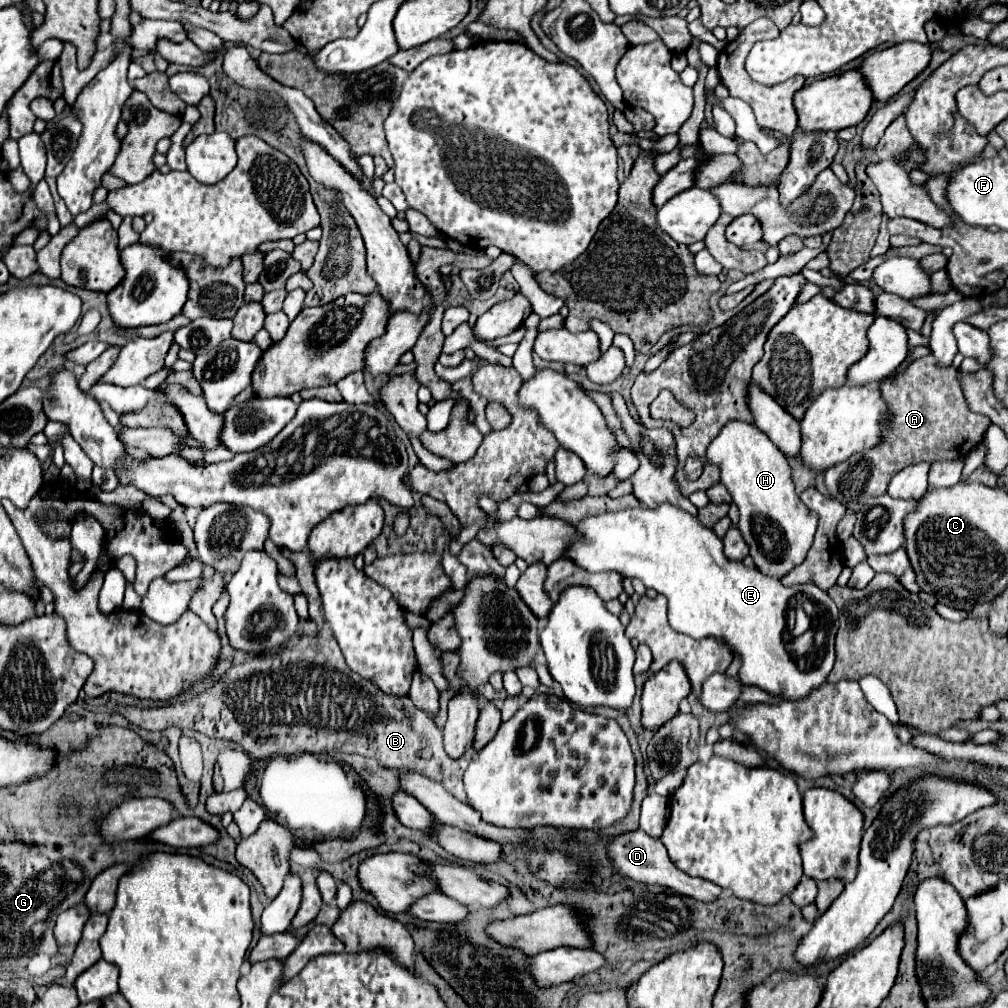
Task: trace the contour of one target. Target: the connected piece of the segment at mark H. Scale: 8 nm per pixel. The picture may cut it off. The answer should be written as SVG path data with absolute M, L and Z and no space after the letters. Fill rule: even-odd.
M730 420L706 450L706 460L720 468L720 482L728 488L740 510L738 528L750 544L750 556L760 572L782 578L796 564L804 562L812 546L818 516L810 512L794 492L792 470L780 448L756 424Z

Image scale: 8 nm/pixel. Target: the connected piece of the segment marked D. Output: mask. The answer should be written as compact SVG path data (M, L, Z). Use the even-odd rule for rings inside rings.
M634 830L634 832L626 832L626 834L610 838L606 842L606 852L608 852L608 858L614 864L614 868L622 876L632 878L636 882L660 884L660 886L672 888L678 894L692 896L692 898L702 900L702 902L712 902L712 900L716 900L720 896L720 888L716 884L712 884L708 880L702 880L698 876L690 876L690 874L682 872L680 868L676 868L672 864L672 860L668 858L668 850L664 848L664 844L658 838L652 838L646 832L642 832L642 830Z

